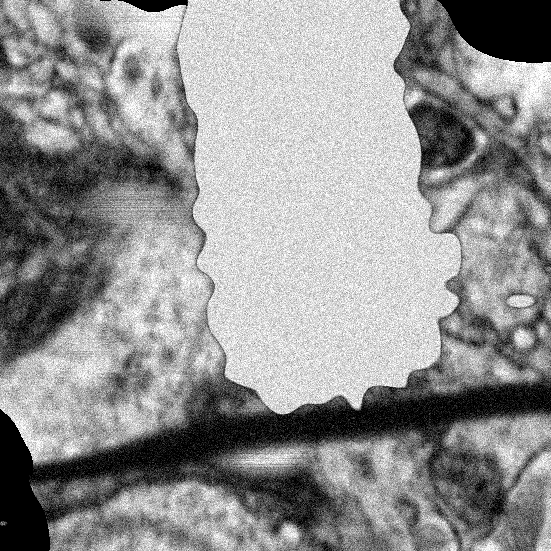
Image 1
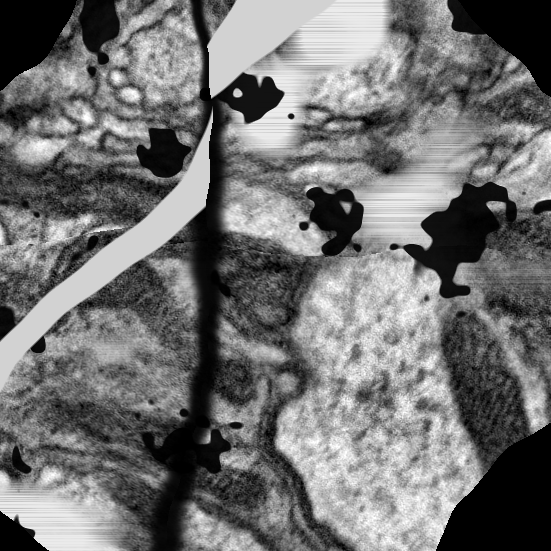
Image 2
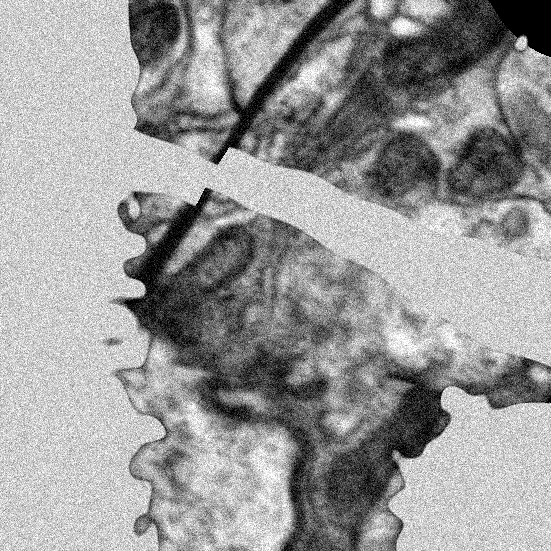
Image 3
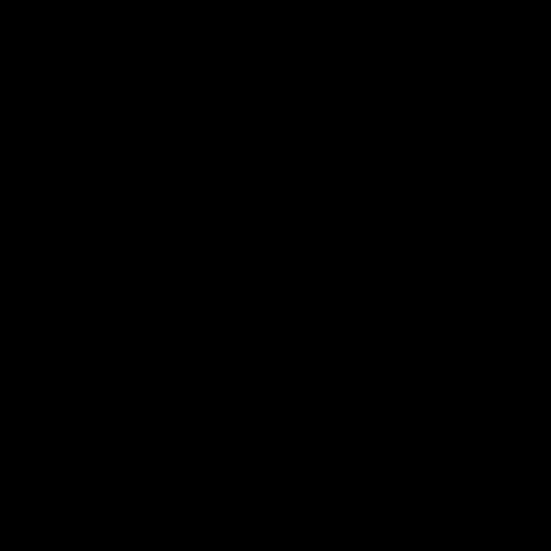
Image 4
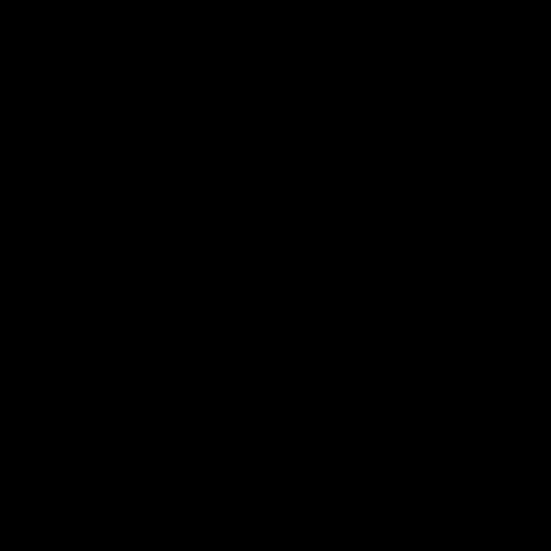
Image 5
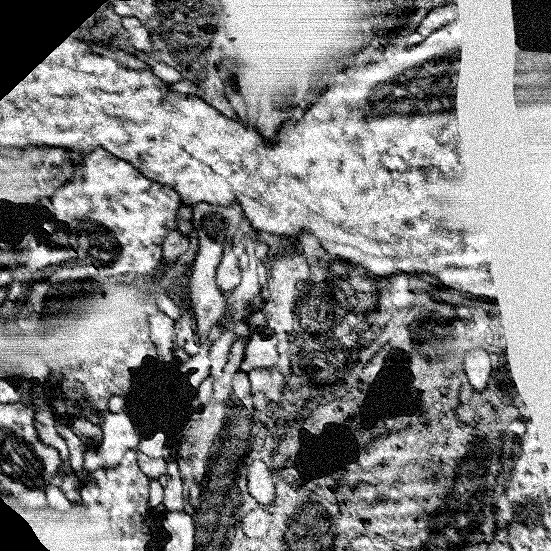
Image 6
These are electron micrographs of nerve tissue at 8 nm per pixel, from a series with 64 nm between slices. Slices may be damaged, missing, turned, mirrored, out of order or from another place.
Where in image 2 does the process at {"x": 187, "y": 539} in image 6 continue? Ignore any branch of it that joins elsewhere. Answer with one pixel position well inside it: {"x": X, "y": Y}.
{"x": 34, "y": 151}

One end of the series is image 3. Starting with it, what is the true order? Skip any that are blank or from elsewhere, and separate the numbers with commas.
3, 1, 2, 6

